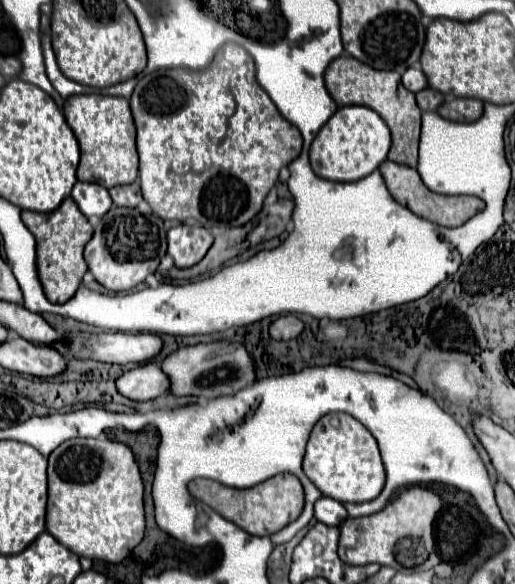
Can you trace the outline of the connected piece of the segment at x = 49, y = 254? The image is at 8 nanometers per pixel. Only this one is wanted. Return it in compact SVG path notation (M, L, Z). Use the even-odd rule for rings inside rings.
M67 197L59 209L53 213L35 213L35 211L23 211L21 213L25 227L35 235L37 239L37 269L39 279L43 279L45 295L51 303L65 303L69 301L75 291L81 285L83 275L87 273L87 263L83 259L83 249L87 241L93 237L93 227L87 221L83 213L79 213L79 207L71 197Z

